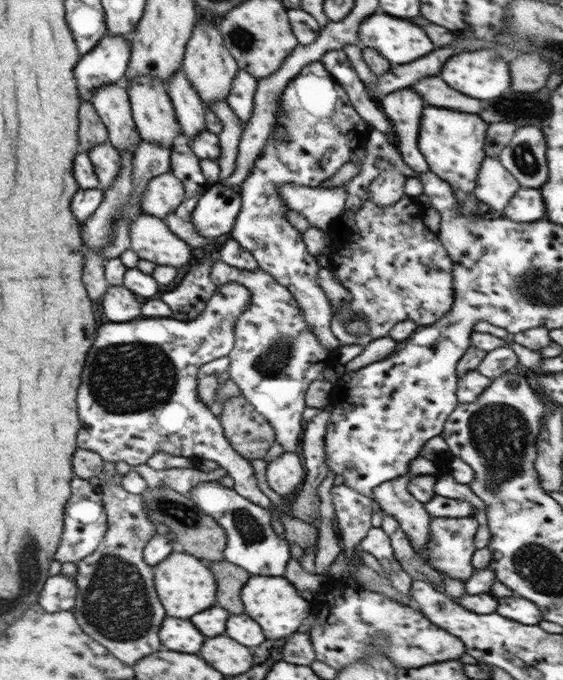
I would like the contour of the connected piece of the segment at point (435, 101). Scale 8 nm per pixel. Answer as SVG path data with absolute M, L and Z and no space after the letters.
M440 76L422 78L414 82L412 90L416 90L432 106L444 106L458 112L474 112L474 114L480 114L480 110L484 108L484 102L468 98L460 92L454 92Z

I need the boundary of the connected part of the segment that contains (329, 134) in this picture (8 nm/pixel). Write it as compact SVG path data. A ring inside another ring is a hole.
M321 61L307 64L288 81L277 106L280 113L276 117L275 129L239 188L241 209L229 236L252 254L261 270L292 292L298 307L302 308L306 324L320 344L335 350L341 347L341 342L330 328L333 310L318 280L322 268L317 257L308 254L302 233L288 222L287 204L280 196L279 186L291 182L298 186L320 187L324 180L332 178L345 162L351 160L353 151L367 141L371 130L369 123L352 106L346 91Z

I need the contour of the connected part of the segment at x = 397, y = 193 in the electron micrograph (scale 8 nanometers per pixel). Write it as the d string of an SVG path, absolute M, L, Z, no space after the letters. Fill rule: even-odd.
M389 168L377 176L368 188L368 197L377 206L391 206L405 195L404 183L408 176Z

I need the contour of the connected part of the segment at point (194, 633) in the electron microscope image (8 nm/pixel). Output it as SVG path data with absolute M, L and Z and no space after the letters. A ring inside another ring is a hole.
M166 616L160 628L160 640L168 650L198 654L202 648L204 636L188 620L176 620L176 618Z

